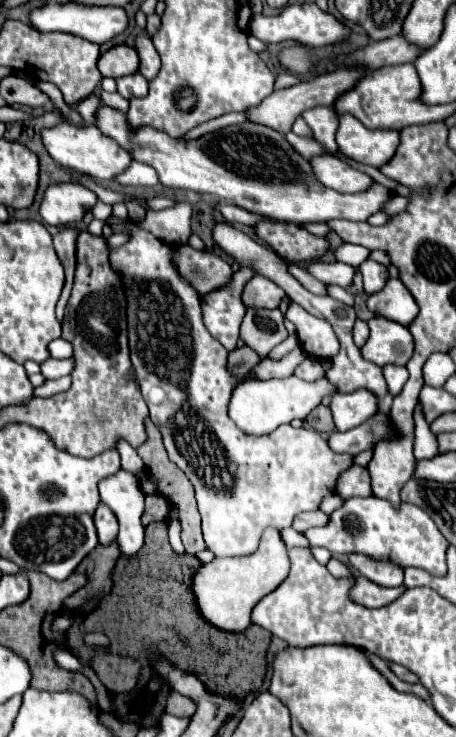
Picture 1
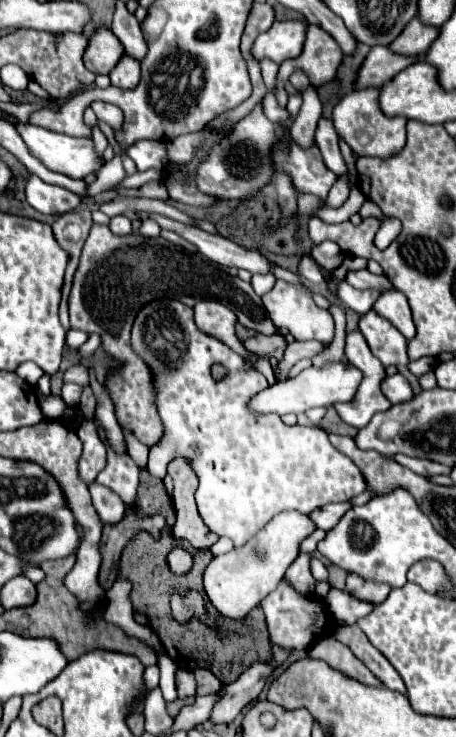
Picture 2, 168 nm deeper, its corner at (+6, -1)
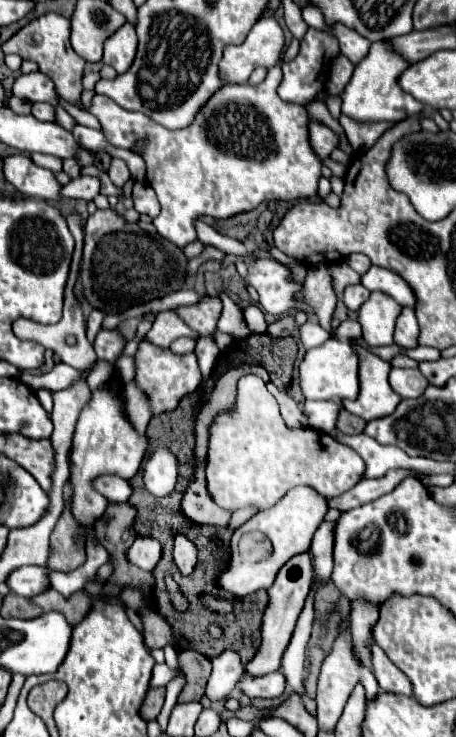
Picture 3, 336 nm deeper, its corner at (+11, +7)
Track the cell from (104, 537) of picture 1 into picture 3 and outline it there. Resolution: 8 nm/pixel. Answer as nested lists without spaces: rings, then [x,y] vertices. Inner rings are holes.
[[[97,476],[97,478],[93,478],[91,484],[109,502],[127,502],[127,498],[131,496],[129,482],[119,476]]]

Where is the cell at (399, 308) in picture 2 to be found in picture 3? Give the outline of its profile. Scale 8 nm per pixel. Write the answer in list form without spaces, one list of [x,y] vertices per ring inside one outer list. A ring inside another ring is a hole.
[[[403,306],[397,318],[397,326],[395,326],[395,344],[405,346],[405,348],[417,346],[417,332],[419,332],[419,326],[417,326],[413,308]]]

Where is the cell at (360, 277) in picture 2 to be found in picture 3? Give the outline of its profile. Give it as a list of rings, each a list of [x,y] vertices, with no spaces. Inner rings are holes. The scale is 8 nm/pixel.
[[[371,266],[365,274],[361,274],[361,284],[371,290],[371,292],[383,292],[397,300],[401,306],[415,306],[415,296],[409,284],[397,276],[395,272],[381,268],[381,266]]]

